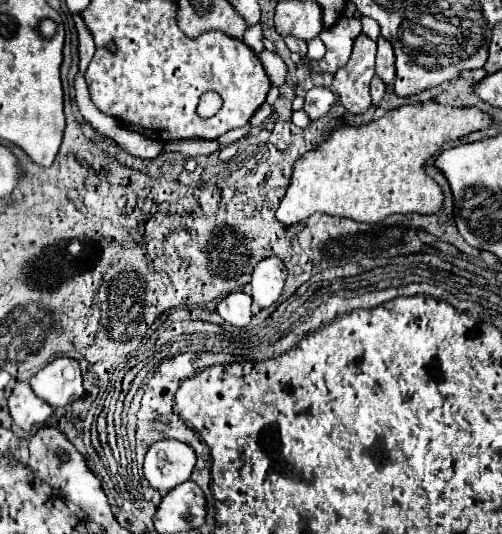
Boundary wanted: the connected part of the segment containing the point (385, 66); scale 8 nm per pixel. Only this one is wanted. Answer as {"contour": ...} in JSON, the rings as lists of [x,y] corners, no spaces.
{"contour":[[[379,36],[377,40],[377,76],[391,86],[395,80],[395,56],[393,56],[393,48],[391,42],[385,40],[383,36]]]}

